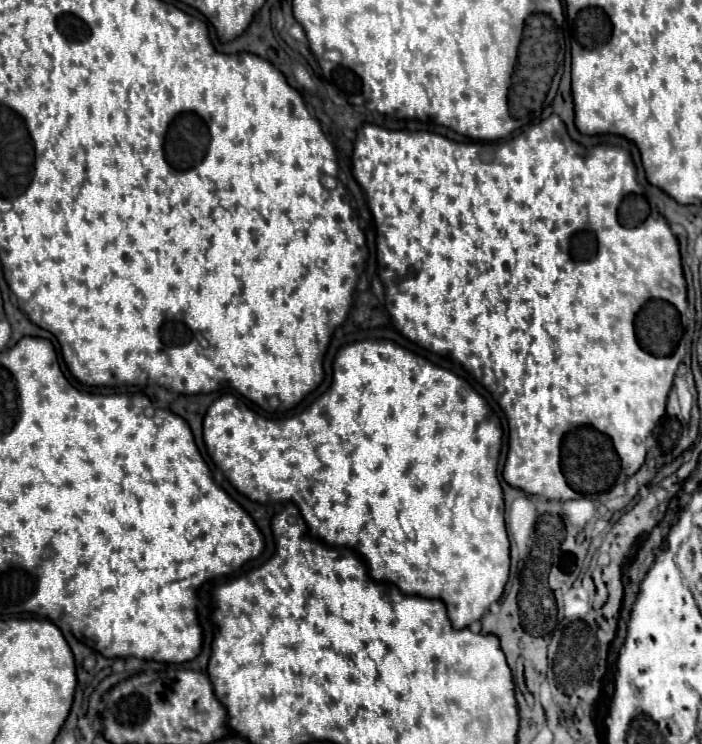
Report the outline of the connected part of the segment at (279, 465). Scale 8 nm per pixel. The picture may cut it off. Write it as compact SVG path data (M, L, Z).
M388 339L350 343L338 351L332 367L334 367L334 375L328 391L322 393L306 411L292 417L266 419L260 413L252 411L240 399L234 399L234 395L224 395L216 399L204 417L204 443L208 447L210 457L214 459L216 465L222 465L222 471L228 477L228 481L252 501L296 503L310 533L316 539L332 547L342 547L342 545L352 547L366 561L370 575L376 581L390 581L406 595L442 599L448 607L448 615L454 627L456 629L468 627L472 621L482 619L486 609L500 599L510 573L510 541L504 525L504 495L496 475L496 465L502 447L502 425L498 415L492 411L488 401L478 391L474 391L474 387L466 379L458 377L450 369L430 363L428 359Z

